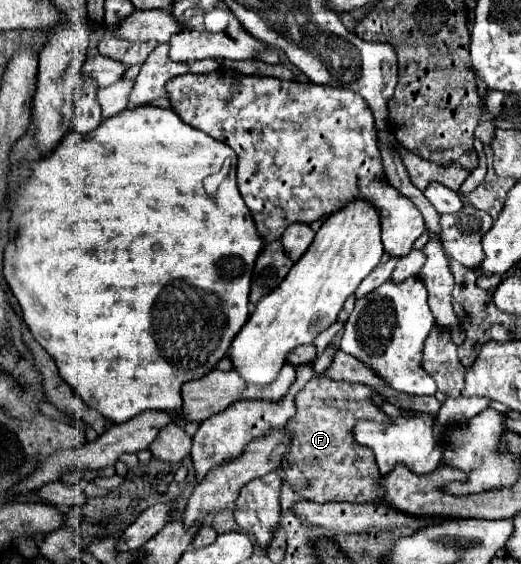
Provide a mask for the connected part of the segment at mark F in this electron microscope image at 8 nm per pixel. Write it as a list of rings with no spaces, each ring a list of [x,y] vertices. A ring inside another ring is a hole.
[[[327,374],[313,376],[303,386],[303,390],[299,390],[299,394],[295,396],[297,414],[287,424],[287,436],[291,438],[291,446],[283,458],[281,472],[279,472],[283,480],[287,480],[289,484],[295,484],[295,492],[299,492],[299,496],[319,504],[344,501],[383,502],[383,488],[379,484],[381,474],[379,474],[379,468],[375,468],[375,458],[371,448],[363,448],[361,444],[355,444],[355,440],[351,440],[351,428],[355,426],[355,420],[391,420],[379,406],[373,404],[371,396],[373,396],[373,390],[369,386],[357,384],[357,382],[333,380]]]

